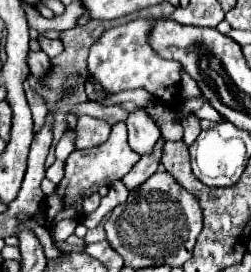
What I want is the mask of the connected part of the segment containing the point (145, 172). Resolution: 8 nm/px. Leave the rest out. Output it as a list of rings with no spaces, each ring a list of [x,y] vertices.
[[[163,139],[157,141],[153,155],[141,157],[141,161],[121,179],[123,185],[125,185],[129,191],[137,189],[141,183],[145,183],[145,181],[157,171],[157,165],[159,165],[159,159],[161,159],[161,145],[163,145]]]

